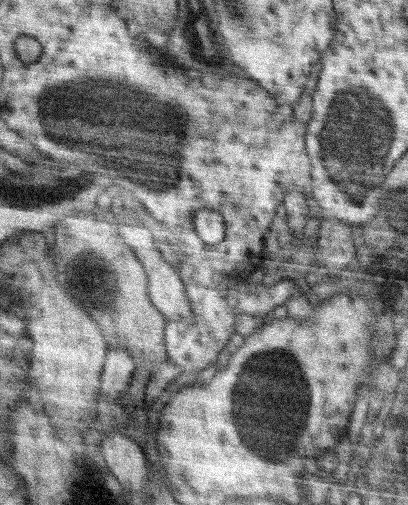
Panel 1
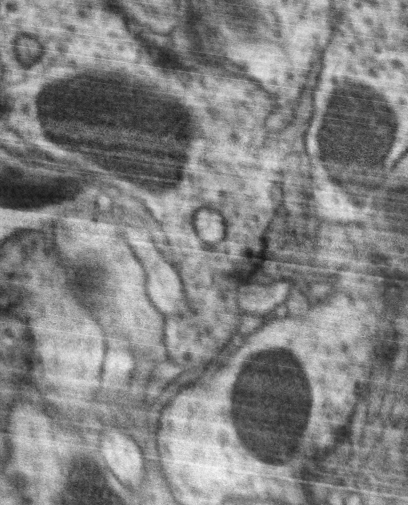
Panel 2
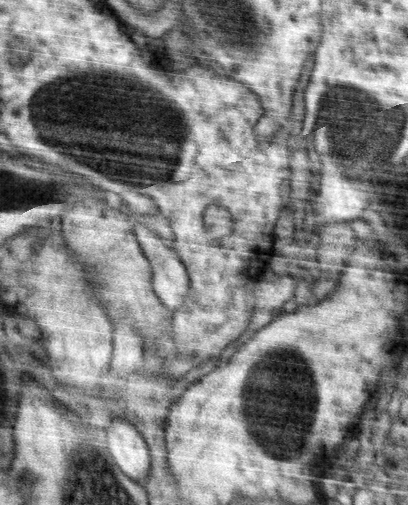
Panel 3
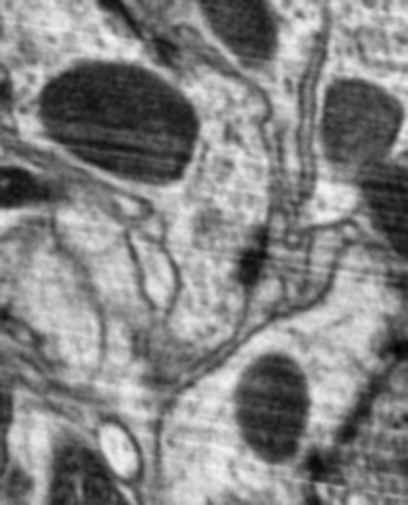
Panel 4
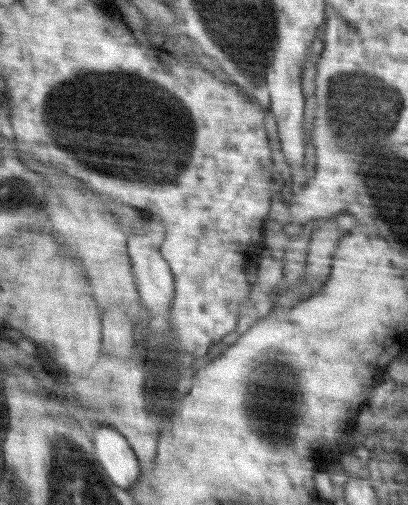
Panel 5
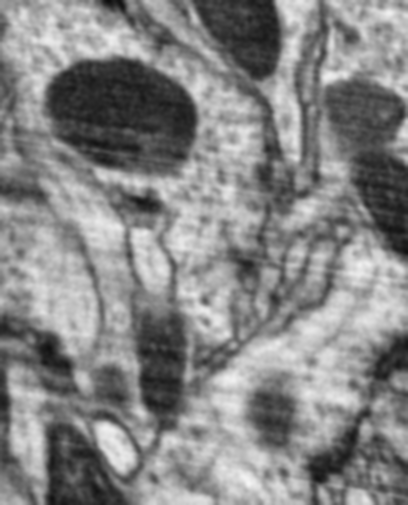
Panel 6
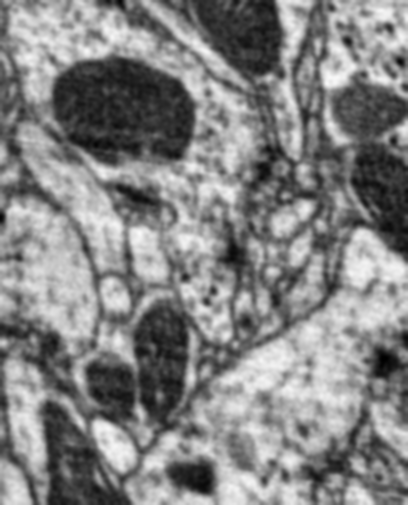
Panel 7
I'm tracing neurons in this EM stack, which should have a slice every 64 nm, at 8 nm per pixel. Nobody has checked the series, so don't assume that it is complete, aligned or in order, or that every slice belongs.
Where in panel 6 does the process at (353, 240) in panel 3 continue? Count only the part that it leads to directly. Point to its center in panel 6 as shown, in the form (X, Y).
(317, 280)

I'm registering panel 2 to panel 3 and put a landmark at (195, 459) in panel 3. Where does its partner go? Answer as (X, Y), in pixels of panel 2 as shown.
(187, 462)

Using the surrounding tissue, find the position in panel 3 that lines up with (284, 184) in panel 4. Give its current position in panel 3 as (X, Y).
(292, 181)

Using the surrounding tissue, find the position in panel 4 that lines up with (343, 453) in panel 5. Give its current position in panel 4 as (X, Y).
(342, 462)

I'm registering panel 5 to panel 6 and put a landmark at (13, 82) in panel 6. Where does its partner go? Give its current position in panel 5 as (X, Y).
(12, 91)

